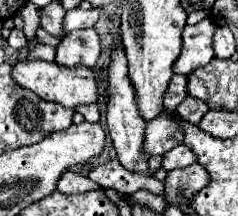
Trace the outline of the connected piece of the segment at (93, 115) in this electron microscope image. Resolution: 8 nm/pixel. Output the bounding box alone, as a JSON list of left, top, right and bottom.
[74,103,100,123]

